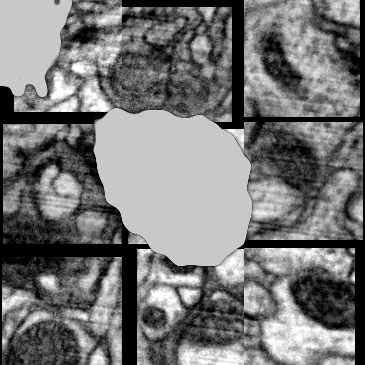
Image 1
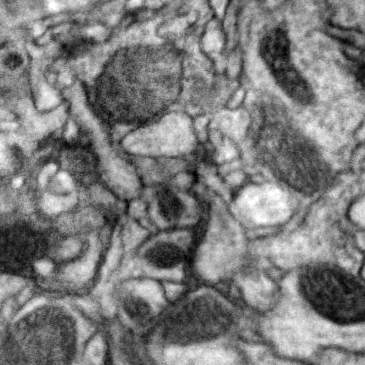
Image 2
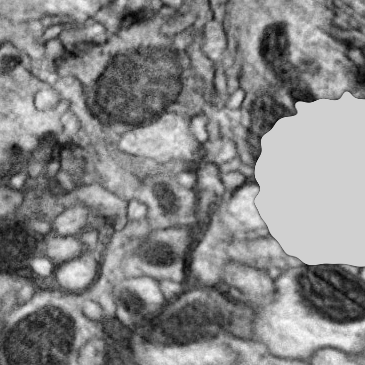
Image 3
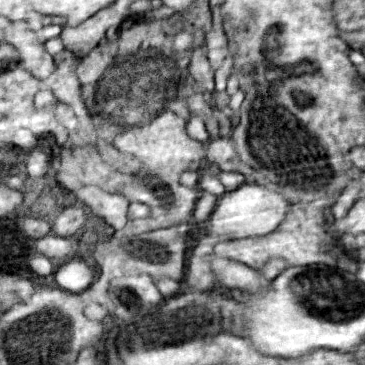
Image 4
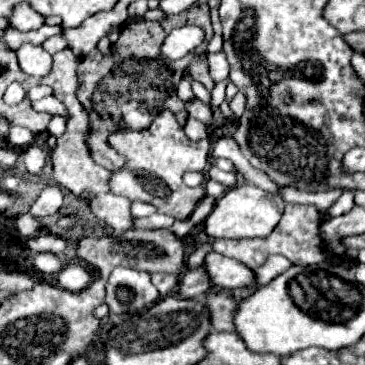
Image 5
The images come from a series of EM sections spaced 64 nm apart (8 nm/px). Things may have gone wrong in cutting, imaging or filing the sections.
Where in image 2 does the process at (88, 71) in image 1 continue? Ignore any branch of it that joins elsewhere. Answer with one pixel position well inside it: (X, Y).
(60, 81)

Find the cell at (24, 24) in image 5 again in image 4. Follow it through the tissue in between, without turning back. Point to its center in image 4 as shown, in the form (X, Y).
(35, 21)

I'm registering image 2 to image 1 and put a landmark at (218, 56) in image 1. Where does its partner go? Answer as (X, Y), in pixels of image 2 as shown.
(230, 50)

